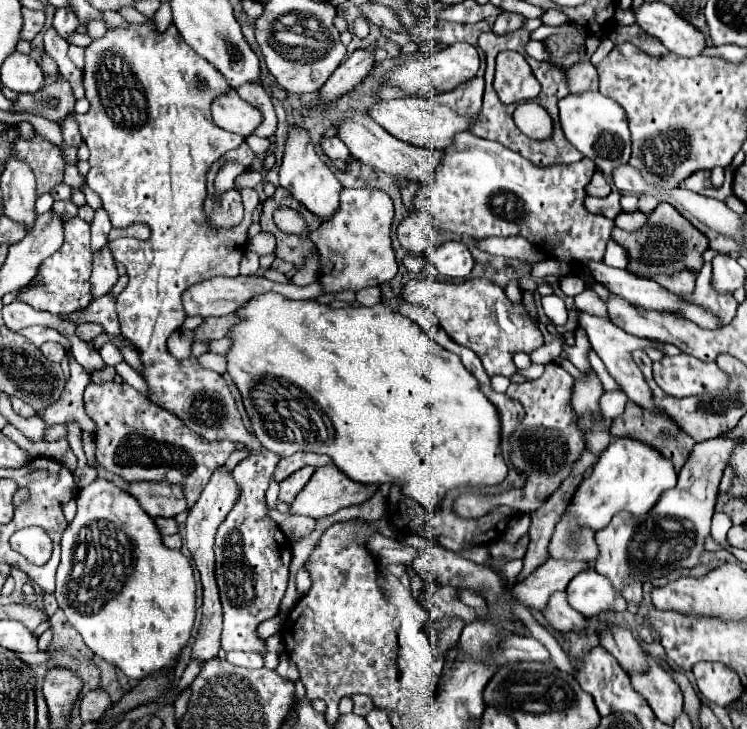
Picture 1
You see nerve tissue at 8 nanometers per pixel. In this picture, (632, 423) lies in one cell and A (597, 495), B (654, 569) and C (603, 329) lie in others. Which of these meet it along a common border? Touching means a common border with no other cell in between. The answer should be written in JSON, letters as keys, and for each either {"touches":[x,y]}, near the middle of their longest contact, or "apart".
{"A":{"touches":[651,446]},"B":{"touches":[687,457]},"C":{"touches":[645,410]}}

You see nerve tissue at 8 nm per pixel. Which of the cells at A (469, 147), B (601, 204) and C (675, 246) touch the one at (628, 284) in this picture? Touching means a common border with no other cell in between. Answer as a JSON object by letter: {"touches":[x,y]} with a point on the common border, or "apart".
{"A":{"touches":[593,260]},"B":"apart","C":{"touches":[637,275]}}

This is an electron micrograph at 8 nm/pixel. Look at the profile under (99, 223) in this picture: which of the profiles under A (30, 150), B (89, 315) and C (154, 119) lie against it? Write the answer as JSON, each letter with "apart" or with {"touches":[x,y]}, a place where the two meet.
{"A":"apart","B":"apart","C":{"touches":[107,216]}}

